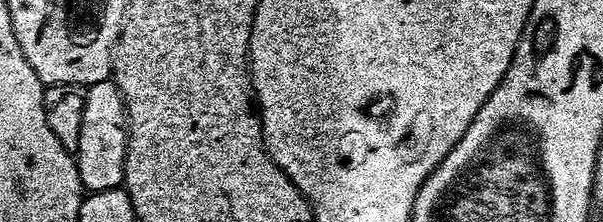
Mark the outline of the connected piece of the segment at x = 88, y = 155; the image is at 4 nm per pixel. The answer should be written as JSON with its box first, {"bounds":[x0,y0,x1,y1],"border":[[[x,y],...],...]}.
{"bounds":[77,79,129,192],"border":[[[111,79],[90,84],[86,88],[86,93],[85,113],[81,121],[81,133],[77,144],[79,176],[88,192],[108,191],[114,187],[122,188],[129,138],[127,106],[123,104],[123,94],[120,93],[119,86]]]}

